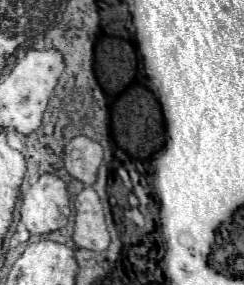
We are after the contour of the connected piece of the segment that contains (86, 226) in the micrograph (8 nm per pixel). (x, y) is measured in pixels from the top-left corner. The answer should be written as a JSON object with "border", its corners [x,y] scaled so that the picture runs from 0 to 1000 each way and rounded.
{"border":[[[348,656],[307,705],[299,846],[373,881],[430,881],[447,867],[447,811],[422,768],[422,726],[381,656]]]}

